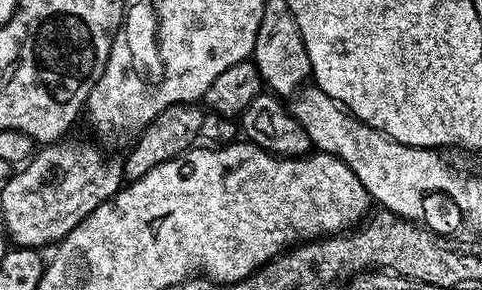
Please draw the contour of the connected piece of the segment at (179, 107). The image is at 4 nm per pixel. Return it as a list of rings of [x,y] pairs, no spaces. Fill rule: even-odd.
[[[199,103],[175,104],[162,110],[162,114],[158,114],[158,118],[150,121],[140,131],[140,135],[135,137],[133,144],[136,145],[129,150],[128,156],[123,157],[125,181],[131,182],[142,178],[146,174],[150,174],[150,170],[154,170],[154,166],[175,156],[181,156],[190,148],[197,147],[199,140],[196,139],[199,138],[200,132],[205,132],[208,136],[212,136],[216,132],[217,141],[220,144],[233,143],[238,136],[237,125],[231,119],[209,114]]]

